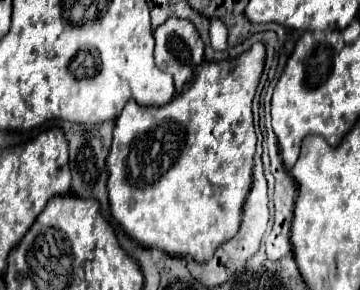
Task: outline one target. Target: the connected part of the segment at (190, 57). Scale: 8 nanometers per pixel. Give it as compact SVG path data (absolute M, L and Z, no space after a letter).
M170 17L156 31L156 65L174 77L176 91L192 79L192 67L204 59L204 43L196 27L186 19Z

